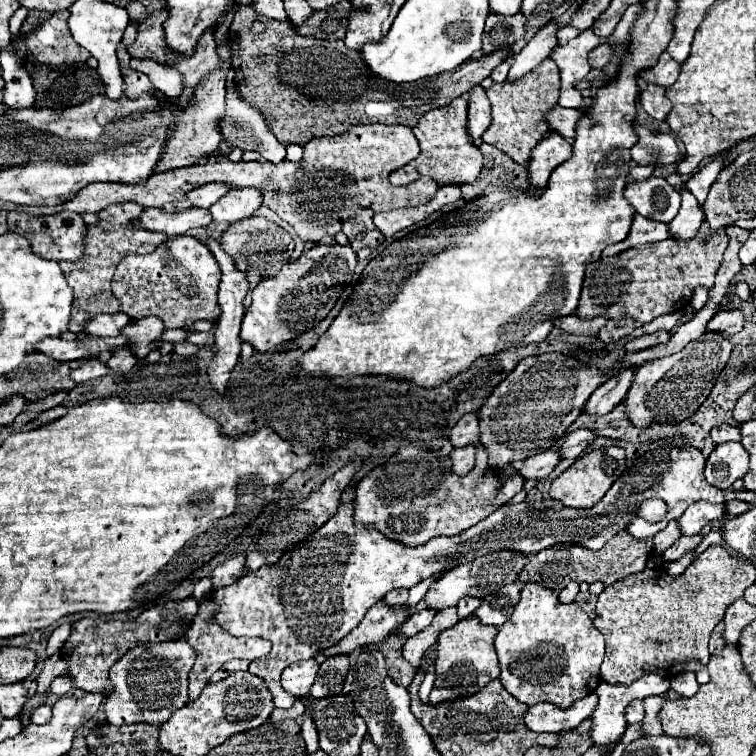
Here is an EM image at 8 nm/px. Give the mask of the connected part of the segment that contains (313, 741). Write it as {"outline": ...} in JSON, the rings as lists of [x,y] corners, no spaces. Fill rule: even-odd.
{"outline":[[[304,715],[304,719],[302,719],[302,737],[306,741],[308,753],[318,751],[318,731],[316,731],[314,719],[310,715]]]}

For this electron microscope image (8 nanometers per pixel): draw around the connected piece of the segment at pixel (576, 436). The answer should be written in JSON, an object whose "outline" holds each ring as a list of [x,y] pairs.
{"outline":[[[578,429],[578,431],[574,431],[574,433],[568,433],[566,439],[564,439],[564,445],[560,447],[560,455],[562,455],[564,459],[566,459],[566,457],[576,459],[576,457],[580,457],[580,455],[584,453],[584,449],[586,449],[588,445],[594,443],[596,437],[598,437],[598,435],[596,435],[594,431],[590,431],[590,429]]]}

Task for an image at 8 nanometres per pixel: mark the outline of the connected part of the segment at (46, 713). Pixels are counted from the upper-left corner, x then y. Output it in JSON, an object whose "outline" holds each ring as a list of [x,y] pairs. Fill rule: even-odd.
{"outline":[[[40,705],[40,707],[36,707],[36,709],[32,711],[30,721],[36,723],[36,725],[44,725],[44,723],[50,721],[50,717],[52,717],[52,709],[50,709],[48,705]]]}

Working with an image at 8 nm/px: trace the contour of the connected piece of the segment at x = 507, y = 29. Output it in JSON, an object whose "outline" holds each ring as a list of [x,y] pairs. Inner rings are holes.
{"outline":[[[490,13],[486,17],[486,25],[482,33],[482,51],[492,53],[502,47],[514,45],[526,33],[524,21],[526,17],[522,17],[522,13],[510,17],[498,17],[496,13]]]}

